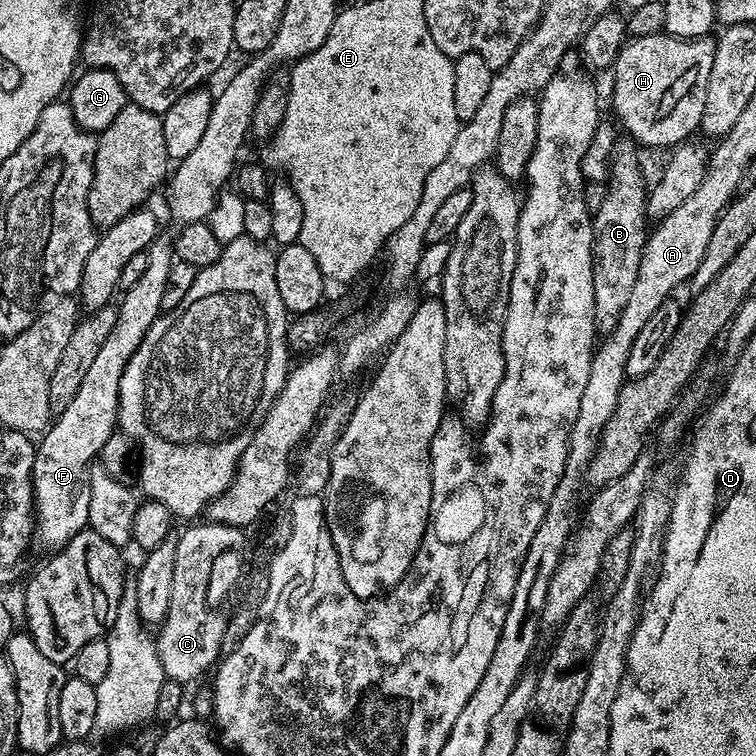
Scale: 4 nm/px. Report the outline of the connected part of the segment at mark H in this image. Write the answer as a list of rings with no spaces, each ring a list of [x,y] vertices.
[[[667,34],[650,38],[632,38],[621,48],[614,65],[616,77],[612,80],[612,108],[619,127],[624,128],[637,145],[648,148],[671,149],[687,141],[692,131],[700,128],[700,119],[706,106],[706,86],[710,82],[710,66],[714,62],[716,40],[679,40]]]

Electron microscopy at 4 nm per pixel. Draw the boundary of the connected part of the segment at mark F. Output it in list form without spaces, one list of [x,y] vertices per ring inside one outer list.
[[[157,238],[148,245],[148,265],[142,278],[138,278],[134,286],[123,289],[119,297],[120,304],[116,308],[114,330],[110,330],[110,338],[106,338],[102,351],[94,358],[78,394],[74,394],[70,406],[59,412],[36,444],[36,457],[32,467],[34,520],[38,525],[38,544],[40,540],[42,547],[52,548],[48,550],[63,548],[71,536],[88,528],[90,465],[99,457],[106,440],[117,431],[120,379],[126,362],[130,360],[134,350],[138,350],[146,330],[150,330],[164,308],[170,266],[174,263],[174,248],[171,243],[163,244],[162,240]]]

